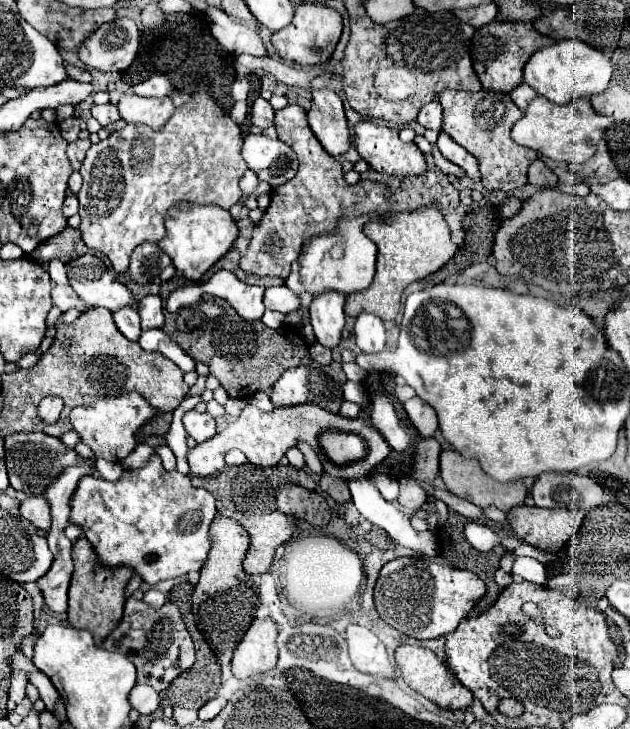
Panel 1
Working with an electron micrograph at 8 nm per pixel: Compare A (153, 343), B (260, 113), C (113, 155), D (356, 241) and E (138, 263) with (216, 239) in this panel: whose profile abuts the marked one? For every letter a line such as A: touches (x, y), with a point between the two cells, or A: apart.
A: apart
B: apart
C: touches (189, 203)
D: apart
E: touches (165, 252)

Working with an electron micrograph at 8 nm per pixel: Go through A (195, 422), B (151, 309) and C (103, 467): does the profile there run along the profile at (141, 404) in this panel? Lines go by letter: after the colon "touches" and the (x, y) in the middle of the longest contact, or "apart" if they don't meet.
A: apart
B: apart
C: touches (107, 459)

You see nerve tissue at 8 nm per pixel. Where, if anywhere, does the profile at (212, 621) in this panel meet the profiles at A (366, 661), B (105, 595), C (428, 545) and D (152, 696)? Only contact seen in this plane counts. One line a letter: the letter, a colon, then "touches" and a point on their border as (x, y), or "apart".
A: apart
B: apart
C: apart
D: apart

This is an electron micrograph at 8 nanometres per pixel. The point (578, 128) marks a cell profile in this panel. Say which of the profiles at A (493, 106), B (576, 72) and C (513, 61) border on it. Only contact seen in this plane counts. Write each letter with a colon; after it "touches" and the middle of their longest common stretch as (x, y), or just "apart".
A: touches (518, 143)
B: touches (557, 103)
C: apart

